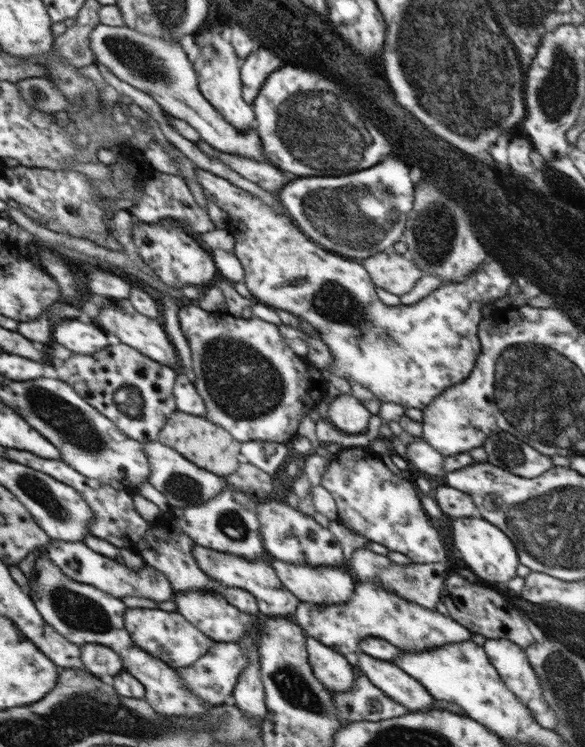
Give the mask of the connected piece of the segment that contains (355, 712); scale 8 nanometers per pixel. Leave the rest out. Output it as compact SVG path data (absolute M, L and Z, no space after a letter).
M356 665L353 669L354 686L351 686L346 693L333 692L333 702L339 720L348 723L378 722L408 713L405 706L392 702L392 698L388 698L382 690L372 686L372 682Z

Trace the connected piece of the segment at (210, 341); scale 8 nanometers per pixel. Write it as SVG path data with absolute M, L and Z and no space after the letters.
M200 306L180 307L178 312L181 332L191 351L192 381L199 395L204 398L210 422L228 430L240 442L269 440L279 443L292 441L302 421L315 410L328 392L329 382L324 373L300 357L286 345L276 324L260 318L234 318L230 314L208 313Z

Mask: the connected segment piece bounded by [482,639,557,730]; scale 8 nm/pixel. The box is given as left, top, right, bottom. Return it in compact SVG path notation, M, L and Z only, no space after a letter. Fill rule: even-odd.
M488 639L482 645L482 648L486 651L492 666L498 671L502 682L504 682L504 684L518 696L523 705L527 706L528 710L534 714L536 722L540 722L540 726L544 726L544 728L554 730L554 726L556 726L557 723L556 716L554 716L554 712L552 712L548 704L546 704L538 675L534 672L532 666L530 666L525 649L510 640L500 639Z

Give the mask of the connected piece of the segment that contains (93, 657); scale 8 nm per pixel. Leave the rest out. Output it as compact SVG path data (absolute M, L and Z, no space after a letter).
M96 643L82 645L82 659L88 672L96 677L103 674L116 676L122 672L122 661L120 655L116 654L111 647Z

